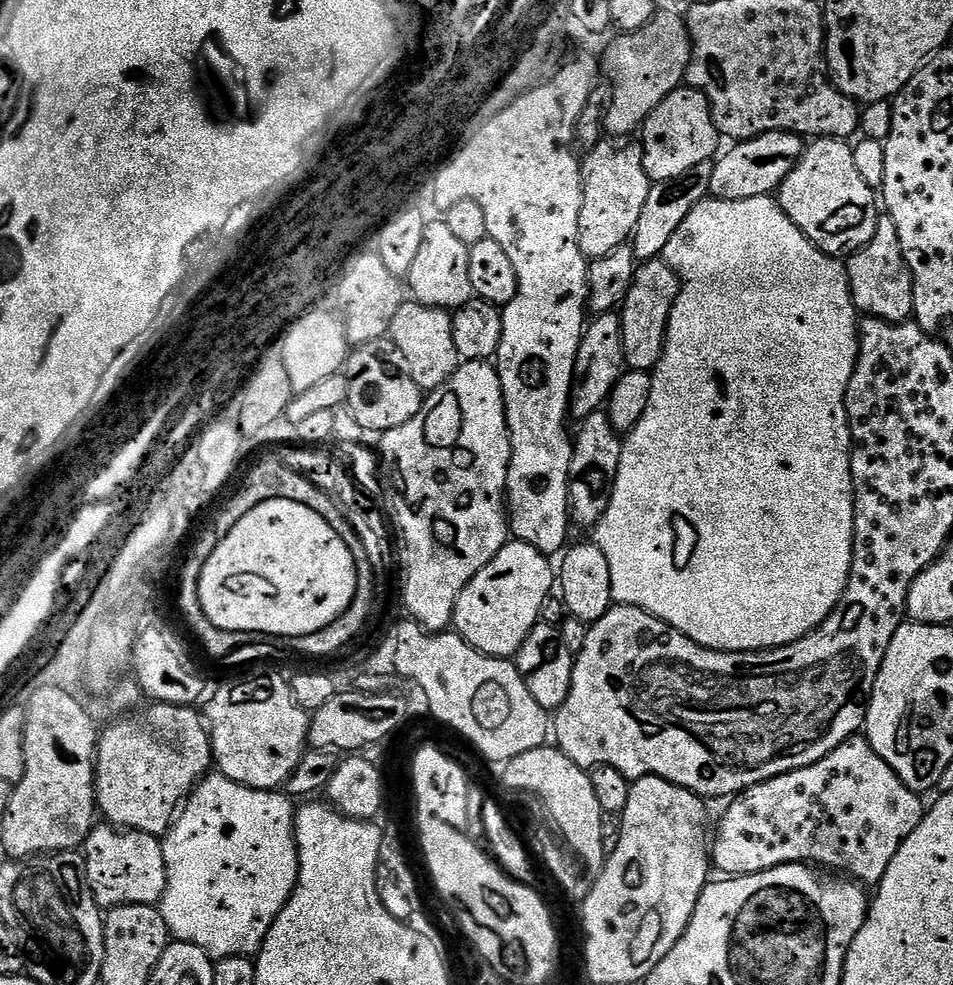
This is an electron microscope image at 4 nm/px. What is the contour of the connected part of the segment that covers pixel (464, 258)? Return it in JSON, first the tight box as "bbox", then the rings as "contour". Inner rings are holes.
{"bbox":[406,218,474,310],"contour":[[[442,218],[429,219],[422,237],[422,246],[415,255],[414,262],[406,277],[406,288],[411,299],[417,304],[425,304],[427,308],[443,308],[455,310],[466,306],[466,302],[474,299],[470,286],[470,245],[462,242],[450,231],[450,226]]]}

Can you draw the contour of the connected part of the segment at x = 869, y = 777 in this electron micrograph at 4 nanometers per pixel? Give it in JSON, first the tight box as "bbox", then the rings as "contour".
{"bbox":[710,734,926,886],"contour":[[[857,734],[851,736],[846,742],[839,744],[830,754],[826,754],[826,758],[822,758],[805,768],[799,768],[793,772],[770,778],[758,786],[748,788],[744,792],[731,797],[729,804],[732,805],[725,810],[724,817],[720,820],[720,829],[717,832],[715,829],[714,839],[710,844],[710,864],[715,871],[716,868],[720,871],[717,873],[723,874],[728,878],[758,874],[762,870],[777,868],[783,864],[807,864],[809,866],[821,864],[824,868],[837,868],[840,871],[837,873],[847,874],[853,881],[859,882],[861,885],[869,886],[868,884],[872,884],[871,886],[876,886],[879,885],[881,878],[886,874],[894,854],[898,854],[902,842],[906,842],[906,838],[910,838],[912,831],[922,822],[926,804],[923,804],[920,800],[923,799],[917,792],[910,790],[904,785],[902,778],[898,778],[898,774],[894,774],[891,766],[874,750],[872,743],[863,735]]]}

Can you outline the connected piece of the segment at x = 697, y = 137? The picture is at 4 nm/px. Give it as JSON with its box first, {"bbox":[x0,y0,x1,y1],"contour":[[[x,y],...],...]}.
{"bbox":[642,86,722,182],"contour":[[[687,86],[675,88],[648,115],[642,125],[643,132],[644,165],[646,174],[653,182],[678,178],[678,174],[686,174],[694,170],[694,166],[709,163],[717,155],[716,147],[722,143],[706,94]]]}

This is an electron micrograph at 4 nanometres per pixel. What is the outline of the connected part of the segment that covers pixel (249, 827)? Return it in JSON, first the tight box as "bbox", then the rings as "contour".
{"bbox":[158,774,300,961],"contour":[[[209,774],[192,789],[192,795],[179,809],[178,815],[173,819],[172,826],[163,837],[162,843],[164,845],[164,861],[166,862],[166,890],[158,907],[160,913],[164,915],[169,933],[181,944],[198,946],[205,954],[212,957],[213,961],[225,960],[231,956],[255,957],[264,944],[270,926],[274,926],[278,914],[288,904],[298,882],[300,855],[296,849],[296,808],[293,797],[280,790],[251,788],[225,776]]]}

